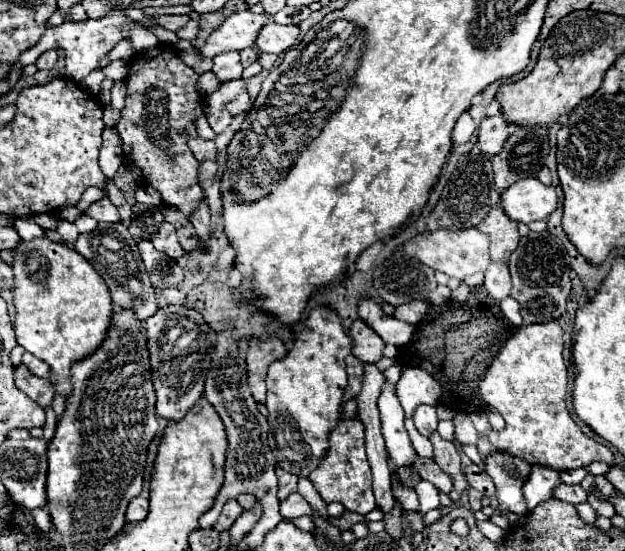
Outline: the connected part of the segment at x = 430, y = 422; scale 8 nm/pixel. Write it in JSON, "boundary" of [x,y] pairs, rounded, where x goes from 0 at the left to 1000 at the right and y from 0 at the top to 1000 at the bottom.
{"boundary":[[[682,733],[669,737],[666,748],[662,748],[662,770],[666,770],[666,777],[669,777],[669,784],[672,784],[675,791],[691,788],[691,784],[698,780],[698,770],[701,770],[694,737],[682,737]]]}

